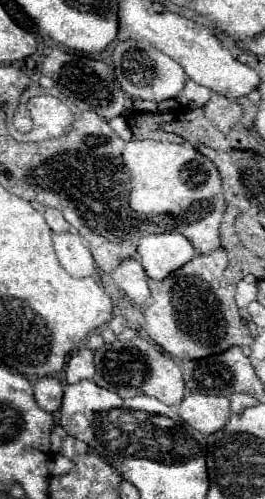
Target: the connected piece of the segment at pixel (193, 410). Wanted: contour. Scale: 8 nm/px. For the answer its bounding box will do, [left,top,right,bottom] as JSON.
[176,392,232,434]

